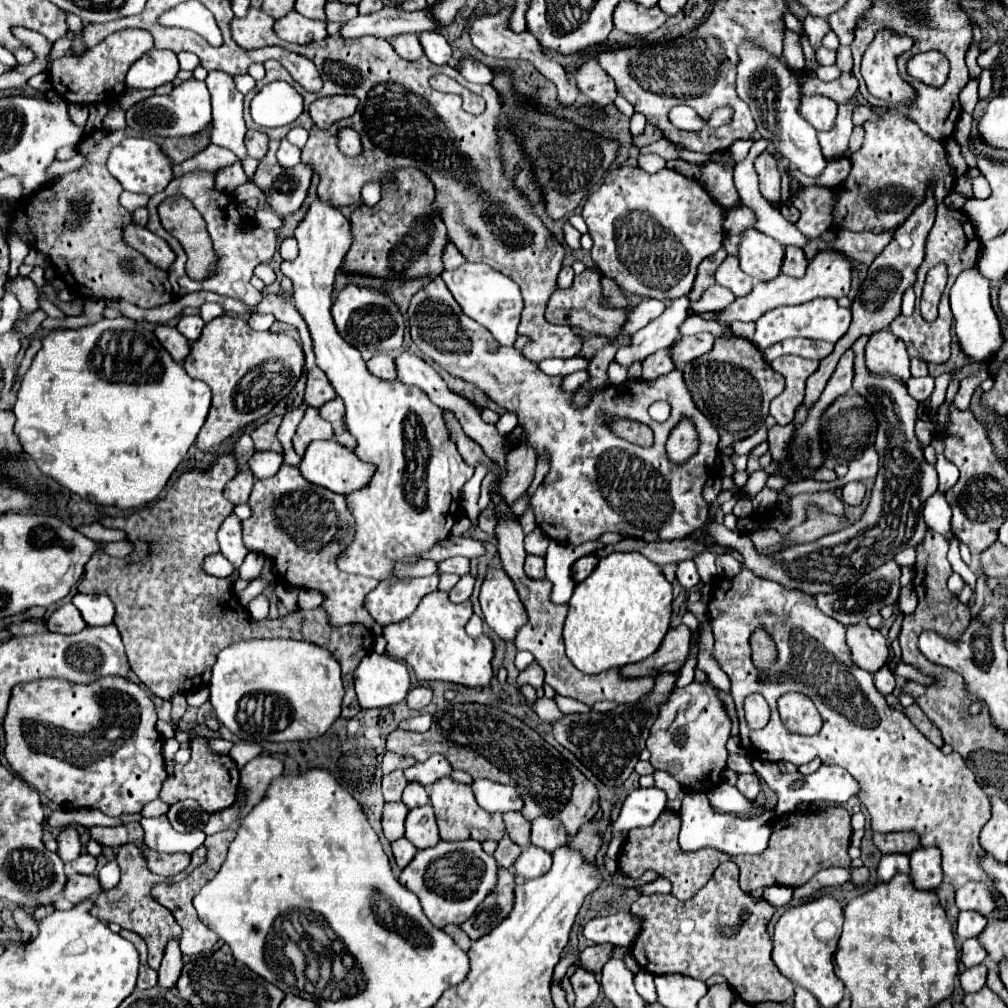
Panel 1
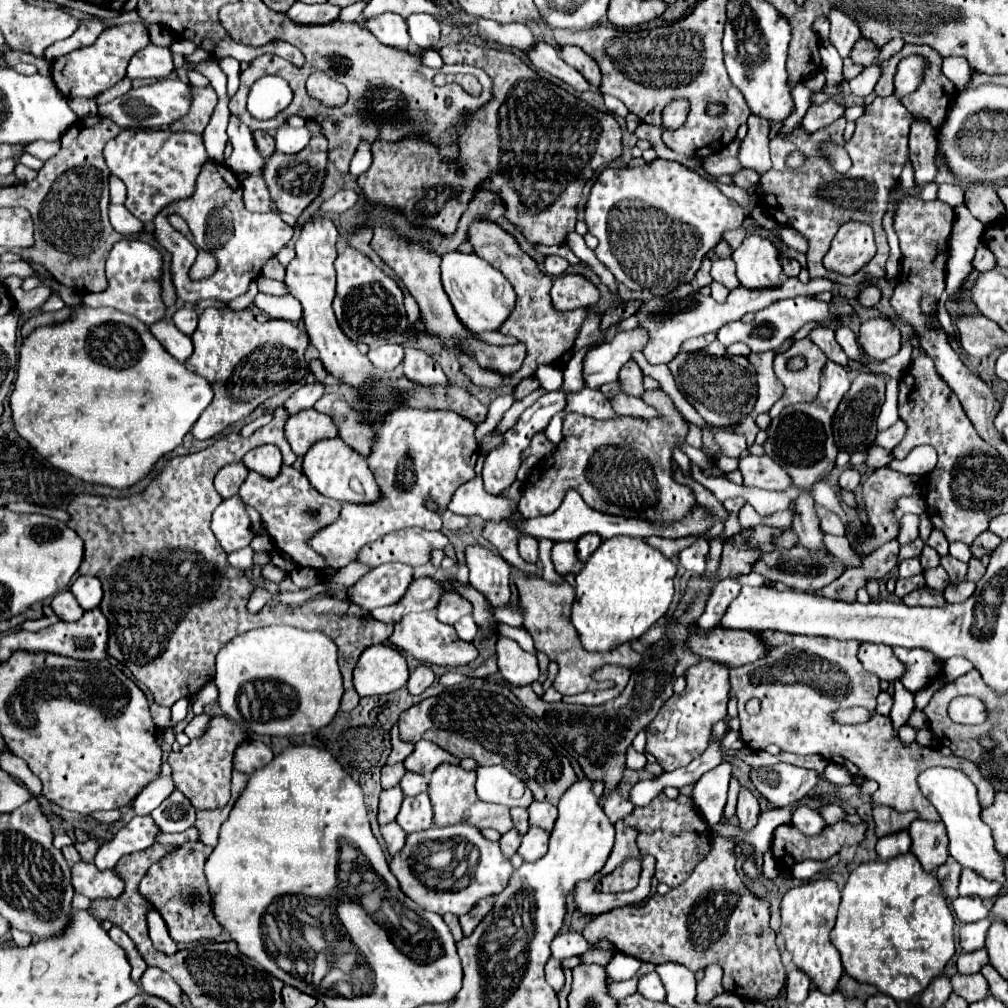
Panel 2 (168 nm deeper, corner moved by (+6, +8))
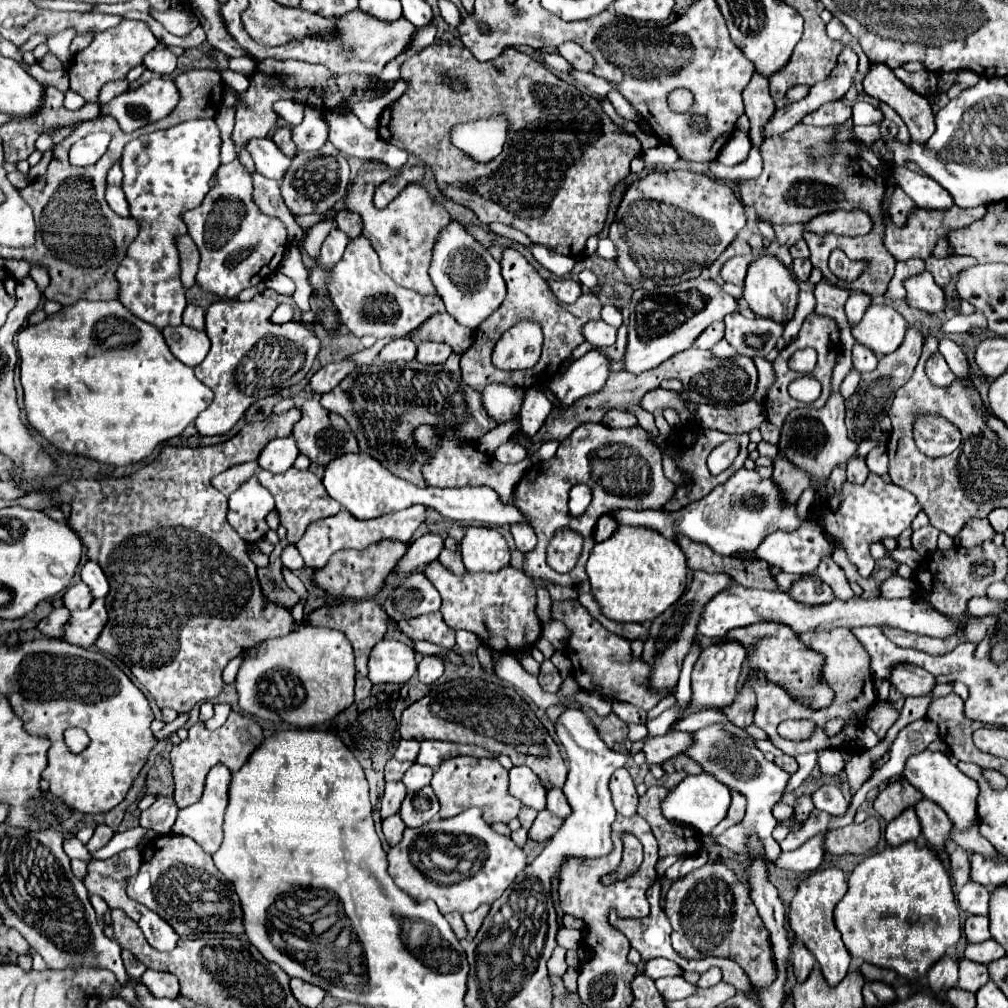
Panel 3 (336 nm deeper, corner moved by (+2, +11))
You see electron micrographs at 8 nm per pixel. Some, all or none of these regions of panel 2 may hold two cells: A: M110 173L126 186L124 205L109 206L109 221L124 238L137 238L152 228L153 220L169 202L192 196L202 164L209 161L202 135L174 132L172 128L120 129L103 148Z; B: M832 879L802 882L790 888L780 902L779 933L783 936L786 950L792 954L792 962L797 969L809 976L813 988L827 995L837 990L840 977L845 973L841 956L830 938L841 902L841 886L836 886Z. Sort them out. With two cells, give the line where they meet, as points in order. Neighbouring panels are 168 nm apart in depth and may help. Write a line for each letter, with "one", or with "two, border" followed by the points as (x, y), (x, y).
A: two, border (123, 205), (136, 217), (148, 229)
B: one

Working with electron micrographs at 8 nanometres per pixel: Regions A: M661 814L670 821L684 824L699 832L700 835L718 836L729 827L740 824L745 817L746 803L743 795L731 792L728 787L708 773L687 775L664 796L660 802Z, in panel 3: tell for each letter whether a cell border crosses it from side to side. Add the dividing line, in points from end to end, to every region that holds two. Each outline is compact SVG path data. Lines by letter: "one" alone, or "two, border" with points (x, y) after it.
A: two, border (731, 792), (727, 811), (713, 827), (711, 833)

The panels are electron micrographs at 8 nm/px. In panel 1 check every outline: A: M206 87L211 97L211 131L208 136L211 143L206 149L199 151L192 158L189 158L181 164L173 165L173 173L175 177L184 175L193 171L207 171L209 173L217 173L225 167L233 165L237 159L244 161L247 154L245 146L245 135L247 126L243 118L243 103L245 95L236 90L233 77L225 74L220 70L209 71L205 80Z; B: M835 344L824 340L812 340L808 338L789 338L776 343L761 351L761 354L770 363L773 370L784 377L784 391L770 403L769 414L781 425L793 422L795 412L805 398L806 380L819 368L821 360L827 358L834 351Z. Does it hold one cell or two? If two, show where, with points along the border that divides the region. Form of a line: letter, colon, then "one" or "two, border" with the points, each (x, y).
A: two, border (211, 143), (229, 149), (237, 158)
B: two, border (819, 361), (800, 355), (787, 354), (776, 357), (770, 363)

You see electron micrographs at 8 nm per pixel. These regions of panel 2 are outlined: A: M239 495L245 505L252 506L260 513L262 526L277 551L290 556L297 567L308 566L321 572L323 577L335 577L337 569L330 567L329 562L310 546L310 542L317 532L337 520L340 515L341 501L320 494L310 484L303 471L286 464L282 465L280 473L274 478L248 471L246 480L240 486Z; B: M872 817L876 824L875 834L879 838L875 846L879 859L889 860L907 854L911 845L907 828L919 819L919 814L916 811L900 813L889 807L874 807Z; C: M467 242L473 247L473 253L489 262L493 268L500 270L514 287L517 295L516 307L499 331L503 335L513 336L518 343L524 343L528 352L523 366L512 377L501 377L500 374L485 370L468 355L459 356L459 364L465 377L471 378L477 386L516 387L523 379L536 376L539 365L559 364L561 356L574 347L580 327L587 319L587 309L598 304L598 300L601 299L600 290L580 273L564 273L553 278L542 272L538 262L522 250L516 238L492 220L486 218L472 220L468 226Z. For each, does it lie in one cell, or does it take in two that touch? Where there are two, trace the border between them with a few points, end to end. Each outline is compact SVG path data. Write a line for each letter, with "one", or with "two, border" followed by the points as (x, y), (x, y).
A: one
B: two, border (907, 829), (901, 829), (898, 832), (879, 838)
C: two, border (554, 278), (550, 285), (549, 296), (551, 305), (555, 309), (586, 309)

